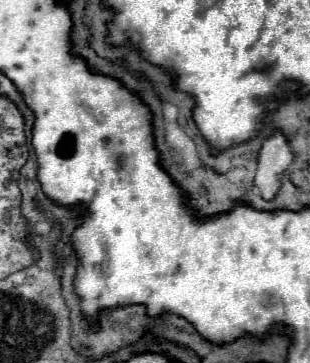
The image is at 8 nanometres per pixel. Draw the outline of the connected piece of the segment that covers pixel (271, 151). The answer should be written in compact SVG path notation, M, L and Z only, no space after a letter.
M275 130L269 138L263 140L259 156L257 156L257 176L255 186L261 196L271 200L279 188L279 176L289 168L293 156L289 150L289 142L281 130Z

